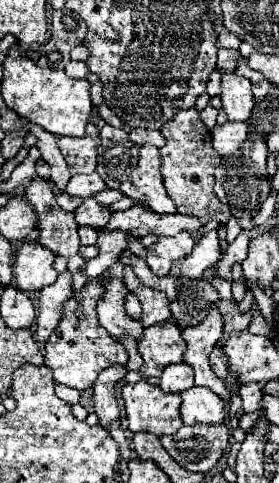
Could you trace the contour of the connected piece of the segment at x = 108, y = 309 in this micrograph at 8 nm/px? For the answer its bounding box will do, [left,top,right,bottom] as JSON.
[98,279,142,339]

